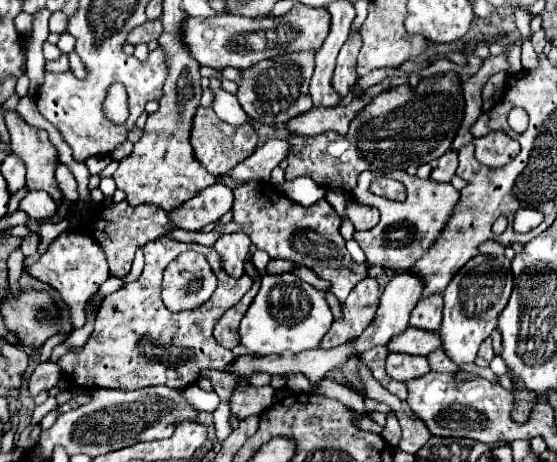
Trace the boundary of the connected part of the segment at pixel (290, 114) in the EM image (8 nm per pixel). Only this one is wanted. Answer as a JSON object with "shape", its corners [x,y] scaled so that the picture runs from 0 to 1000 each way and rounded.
{"shape":[[[506,117],[503,126],[463,134],[452,147],[434,152],[434,173],[427,182],[424,212],[452,260],[485,273],[506,273],[564,229],[553,199],[560,156],[564,117]]]}

